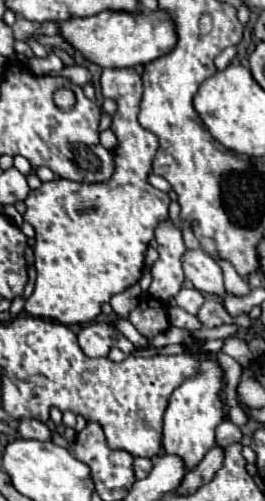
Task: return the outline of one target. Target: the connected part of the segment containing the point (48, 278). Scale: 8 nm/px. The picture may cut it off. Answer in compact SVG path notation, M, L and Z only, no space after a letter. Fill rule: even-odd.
M104 68L102 70L102 76L100 76L100 88L102 88L102 94L104 98L112 98L116 104L118 104L118 112L112 116L112 132L118 136L118 146L116 146L116 172L114 176L108 180L108 182L102 182L102 184L80 184L80 182L72 182L72 180L64 180L64 178L54 178L52 182L44 182L40 188L36 190L30 190L28 198L24 200L26 204L26 212L24 212L24 220L30 222L36 230L36 246L34 246L34 264L36 264L36 284L34 284L34 292L30 298L26 298L24 302L24 312L28 316L34 316L34 318L50 318L50 320L62 320L64 326L72 326L72 324L88 324L92 320L96 320L100 314L102 314L102 304L108 302L114 294L120 294L124 292L126 288L130 288L134 282L140 280L142 276L142 266L144 266L144 254L146 254L146 248L150 244L150 240L154 240L154 230L158 228L160 222L168 220L168 204L170 204L170 198L168 194L156 190L154 186L150 186L146 182L146 176L150 174L152 170L152 158L158 150L158 140L152 132L144 130L138 122L138 108L140 108L140 98L142 98L142 80L140 76L136 74L134 68Z

